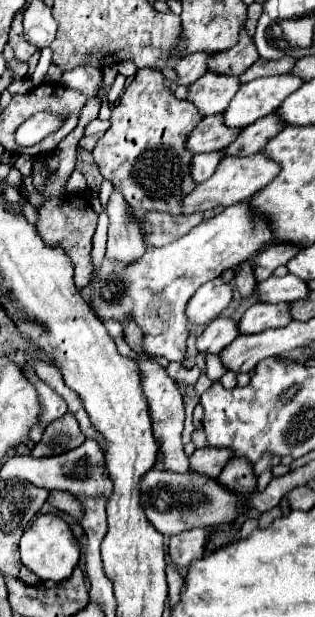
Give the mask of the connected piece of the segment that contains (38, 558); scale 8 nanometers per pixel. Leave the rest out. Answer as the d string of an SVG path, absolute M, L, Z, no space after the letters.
M42 513L34 517L32 525L20 539L20 559L42 581L64 581L64 577L72 575L72 569L80 559L80 547L70 525L62 517L58 517L56 513Z

